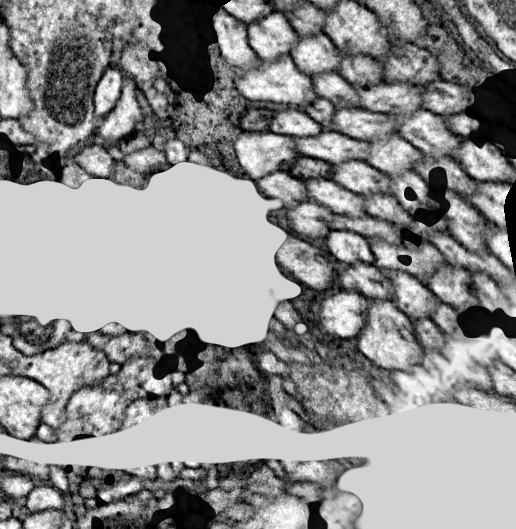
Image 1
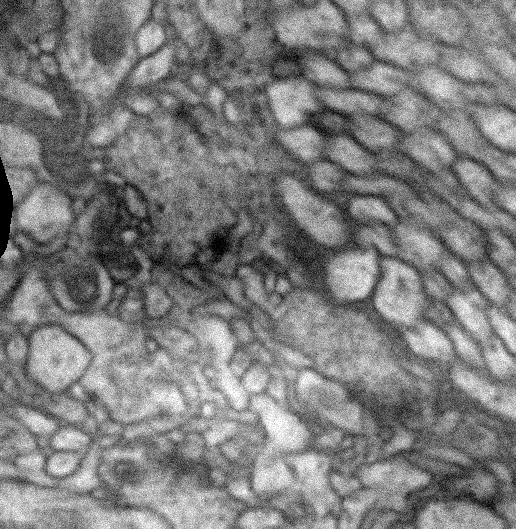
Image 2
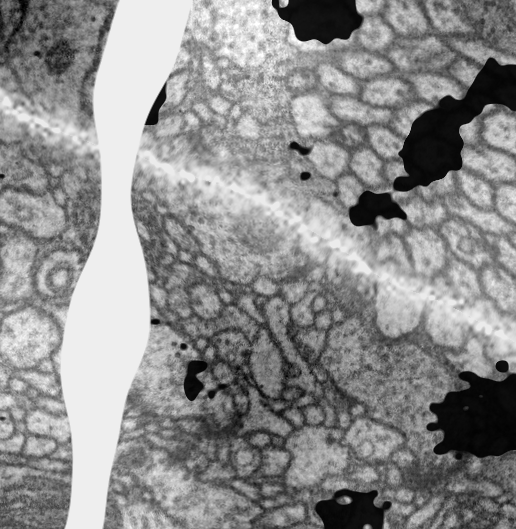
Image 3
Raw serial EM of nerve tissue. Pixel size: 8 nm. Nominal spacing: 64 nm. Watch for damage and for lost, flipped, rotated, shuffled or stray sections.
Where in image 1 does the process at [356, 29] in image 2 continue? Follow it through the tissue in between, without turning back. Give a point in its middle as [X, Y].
[330, 87]

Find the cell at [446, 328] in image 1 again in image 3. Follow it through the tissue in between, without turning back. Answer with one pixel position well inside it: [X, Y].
[466, 282]

